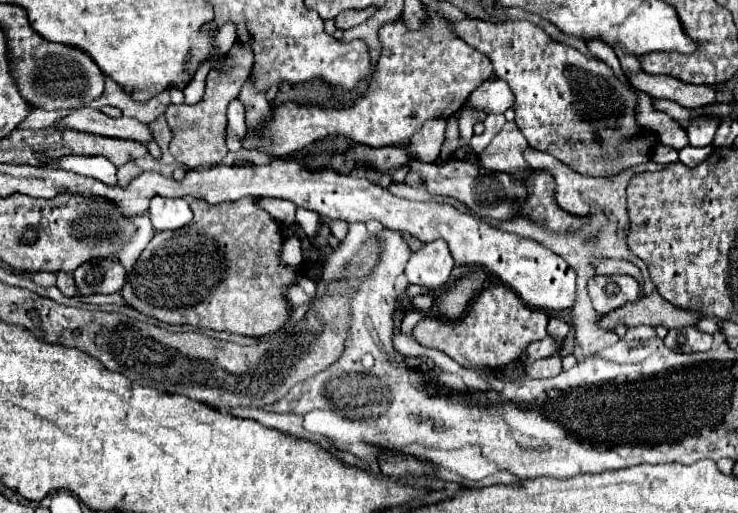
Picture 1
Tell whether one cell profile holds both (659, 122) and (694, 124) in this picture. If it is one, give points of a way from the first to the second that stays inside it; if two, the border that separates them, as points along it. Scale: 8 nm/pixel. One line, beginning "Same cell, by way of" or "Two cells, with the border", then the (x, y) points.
Two cells, with the border (659, 108), (661, 112), (667, 113), (684, 128), (689, 137), (689, 144)

